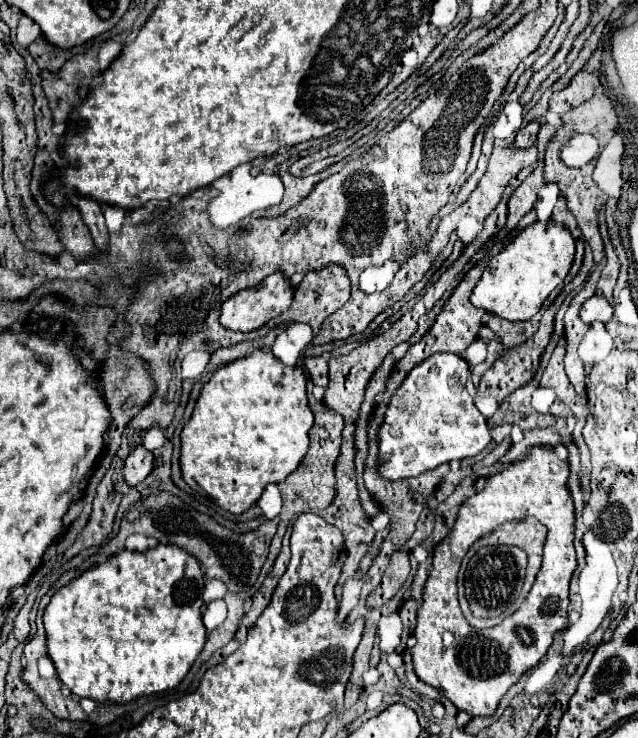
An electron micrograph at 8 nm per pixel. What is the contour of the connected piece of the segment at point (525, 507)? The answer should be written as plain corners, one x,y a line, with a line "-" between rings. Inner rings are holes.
535,446
525,460
515,462
509,470
487,478
485,488
463,502
453,530
433,550
433,568
423,590
423,606
417,612
417,626
413,632
417,644
411,650
411,656
419,680
437,688
459,710
473,716
493,716
505,692
547,654
555,632
567,628
569,582
577,568
573,548
575,514
567,478
567,462
561,462
555,454
543,450
541,446
-
525,516
535,516
549,528
543,550
543,566
537,580
527,600
513,616
505,618
495,628
475,630
463,618
457,602
457,574
461,560
475,540
507,520
523,520
-
443,632
453,634
455,640
451,646
443,644

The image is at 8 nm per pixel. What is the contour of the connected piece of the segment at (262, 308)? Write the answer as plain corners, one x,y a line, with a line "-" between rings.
275,272
271,276
267,276
259,286
247,288
237,292
235,296
231,296
223,306
221,306
221,316
219,322
229,328
229,330
239,330
239,332
249,332
249,330
257,330
263,324
267,324
271,318
279,316
281,312
285,312
289,308
289,304
293,302
293,284
289,282
287,276
283,276
283,272

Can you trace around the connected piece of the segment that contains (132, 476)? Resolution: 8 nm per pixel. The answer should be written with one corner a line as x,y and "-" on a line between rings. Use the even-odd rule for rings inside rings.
135,446
131,454
125,458
123,466
123,480
133,488
143,482
153,470
153,454
143,446

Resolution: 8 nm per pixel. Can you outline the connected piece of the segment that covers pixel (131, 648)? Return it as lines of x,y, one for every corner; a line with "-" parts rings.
157,544
155,548
149,548
145,552
123,550
121,554
107,558
103,564
89,568
79,578
71,580
67,586
63,586
61,590
55,592
49,606
45,608
45,614
43,614
43,624
45,624
45,632
47,632
47,654
57,668
59,680
75,696
85,696
85,698
91,698
95,702
111,700
115,704
125,704
137,696
147,696
153,692
163,692
163,690
175,688
187,676
191,664
197,660
199,652
203,650
205,638
207,638
205,624
201,624
201,592
203,592
203,586
205,586
205,574
201,570
197,558
193,558
189,552
185,552
173,544

